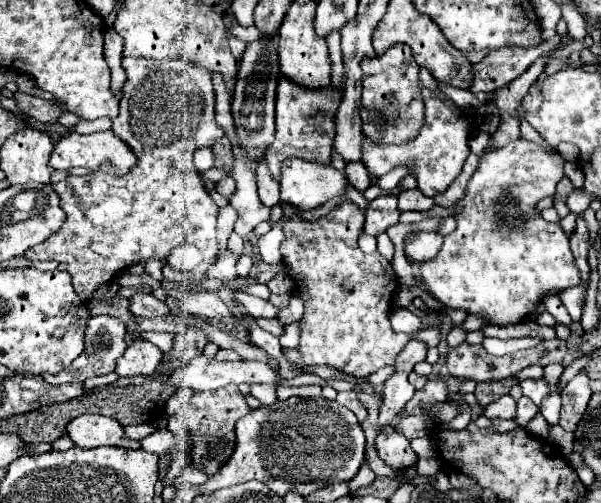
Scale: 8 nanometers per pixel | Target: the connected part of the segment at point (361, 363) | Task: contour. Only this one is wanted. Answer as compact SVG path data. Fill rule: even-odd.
M344 202L326 218L302 222L290 204L280 204L288 216L288 224L284 226L286 242L282 244L284 264L300 272L308 290L302 294L306 310L302 316L298 346L302 360L298 366L326 364L356 378L392 366L398 352L408 344L408 340L398 340L398 334L390 328L392 294L398 286L398 278L392 270L392 262L378 250L364 254L358 248L356 240L364 224L364 214L354 202Z

